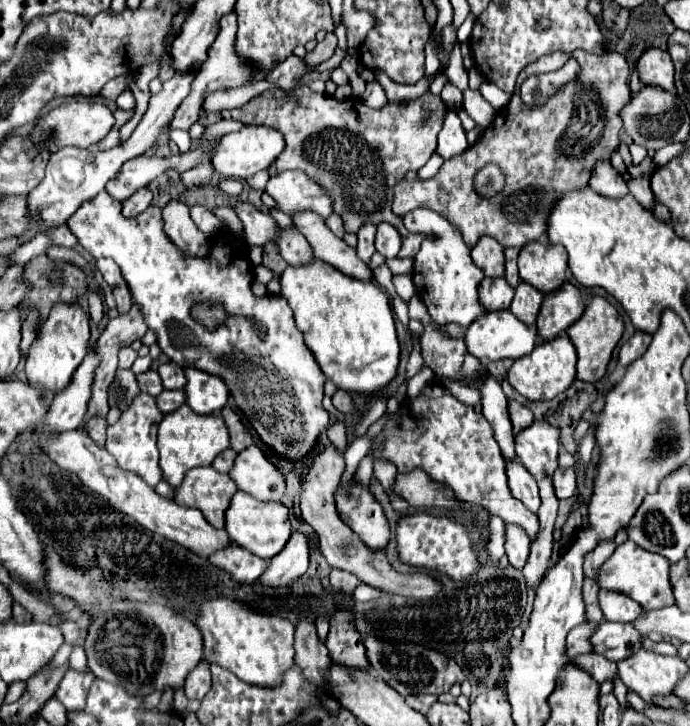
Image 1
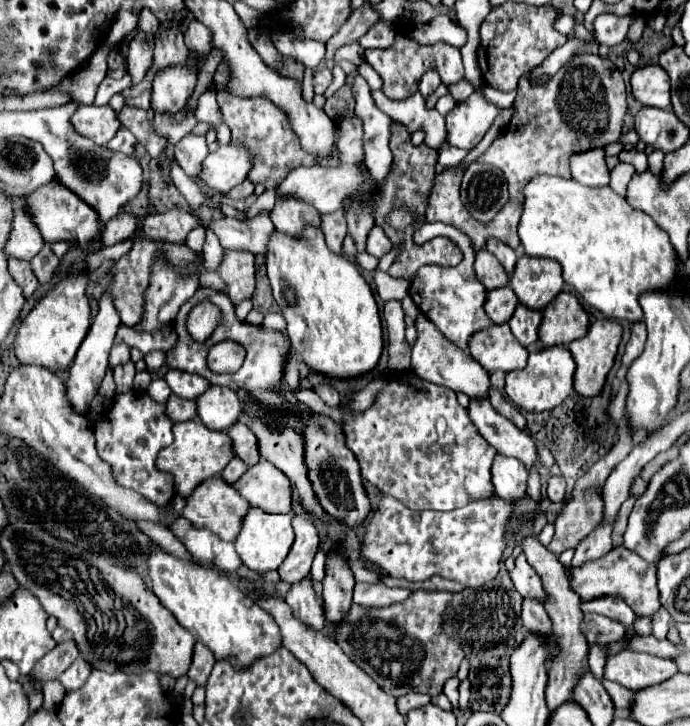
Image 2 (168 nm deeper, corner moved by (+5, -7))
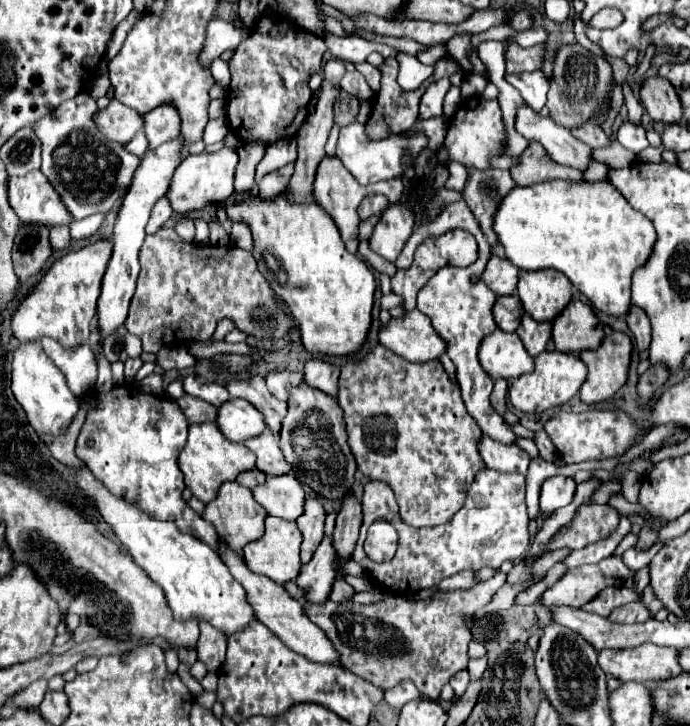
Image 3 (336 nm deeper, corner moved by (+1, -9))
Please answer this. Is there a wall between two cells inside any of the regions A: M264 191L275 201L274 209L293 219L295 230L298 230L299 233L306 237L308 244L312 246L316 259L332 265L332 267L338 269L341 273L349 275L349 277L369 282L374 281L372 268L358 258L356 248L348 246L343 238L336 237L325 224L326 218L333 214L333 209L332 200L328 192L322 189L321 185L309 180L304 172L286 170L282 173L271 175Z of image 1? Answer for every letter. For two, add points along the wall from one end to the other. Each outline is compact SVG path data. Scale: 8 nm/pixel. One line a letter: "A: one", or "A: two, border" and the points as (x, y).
A: two, border (291, 217), (297, 212), (308, 210), (315, 212), (324, 220)

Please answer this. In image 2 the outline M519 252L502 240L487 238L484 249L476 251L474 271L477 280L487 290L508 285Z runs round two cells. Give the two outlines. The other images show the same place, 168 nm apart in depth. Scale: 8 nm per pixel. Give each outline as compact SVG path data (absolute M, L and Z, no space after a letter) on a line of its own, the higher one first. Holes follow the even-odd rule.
M492 237L487 238L484 249L497 257L509 275L512 274L519 252L513 250L508 244L502 243L502 240Z
M487 249L476 251L474 271L477 280L487 290L501 288L510 282L510 275L505 270L505 267Z

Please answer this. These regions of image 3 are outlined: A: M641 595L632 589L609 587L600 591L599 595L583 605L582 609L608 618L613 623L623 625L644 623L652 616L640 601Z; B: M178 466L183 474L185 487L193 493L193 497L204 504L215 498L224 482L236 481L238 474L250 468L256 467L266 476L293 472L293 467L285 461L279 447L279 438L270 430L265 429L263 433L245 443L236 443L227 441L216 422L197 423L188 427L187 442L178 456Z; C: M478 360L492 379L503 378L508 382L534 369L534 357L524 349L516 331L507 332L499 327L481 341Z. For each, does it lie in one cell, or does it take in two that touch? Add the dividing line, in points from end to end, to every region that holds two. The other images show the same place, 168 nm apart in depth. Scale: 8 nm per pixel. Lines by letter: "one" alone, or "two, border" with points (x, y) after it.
A: two, border (639, 601), (630, 601), (620, 605), (608, 617)
B: two, border (244, 443), (254, 455), (256, 466)
C: one

